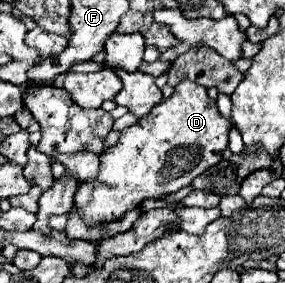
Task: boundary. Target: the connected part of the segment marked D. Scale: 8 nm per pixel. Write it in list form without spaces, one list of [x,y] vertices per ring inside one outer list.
[[[189,80],[179,82],[167,100],[153,106],[137,124],[123,128],[115,148],[101,154],[97,178],[81,182],[75,192],[75,210],[87,226],[99,226],[123,218],[125,212],[139,208],[147,198],[159,200],[189,186],[195,176],[221,160],[229,130],[231,122],[219,114],[203,86]]]

